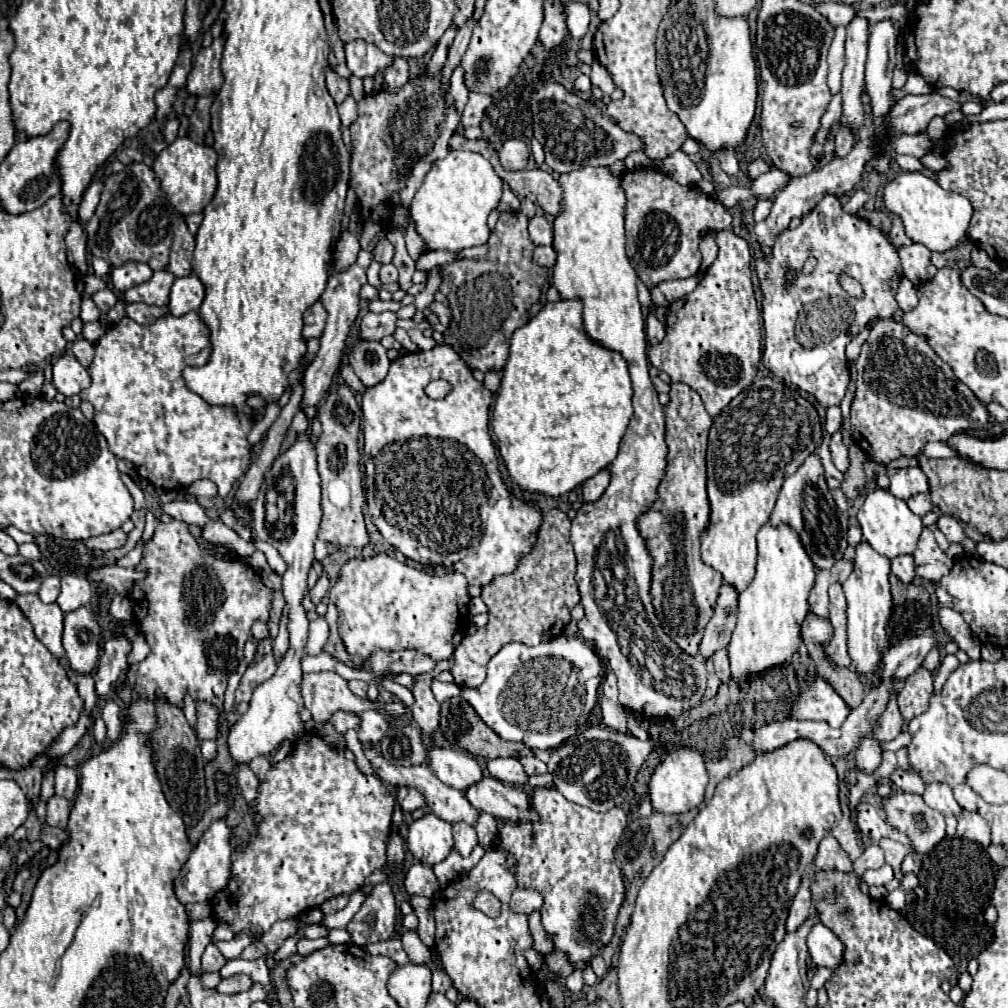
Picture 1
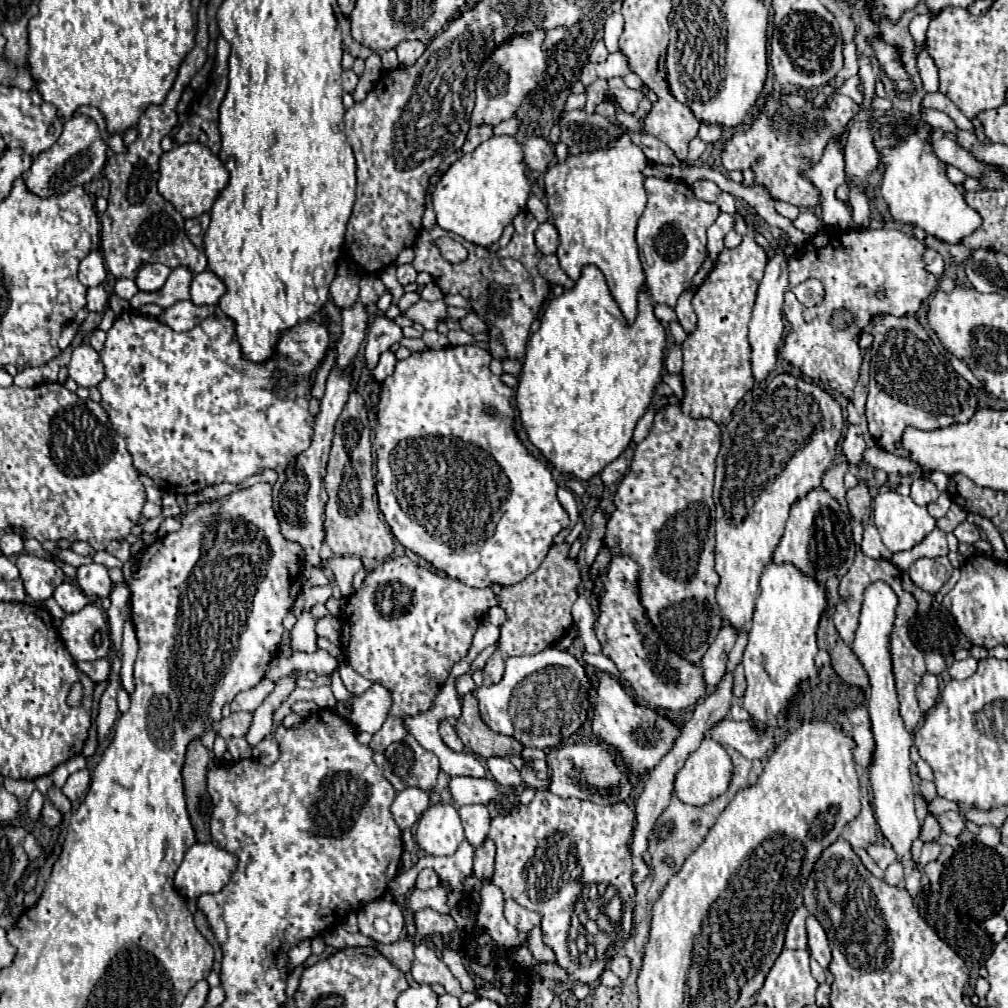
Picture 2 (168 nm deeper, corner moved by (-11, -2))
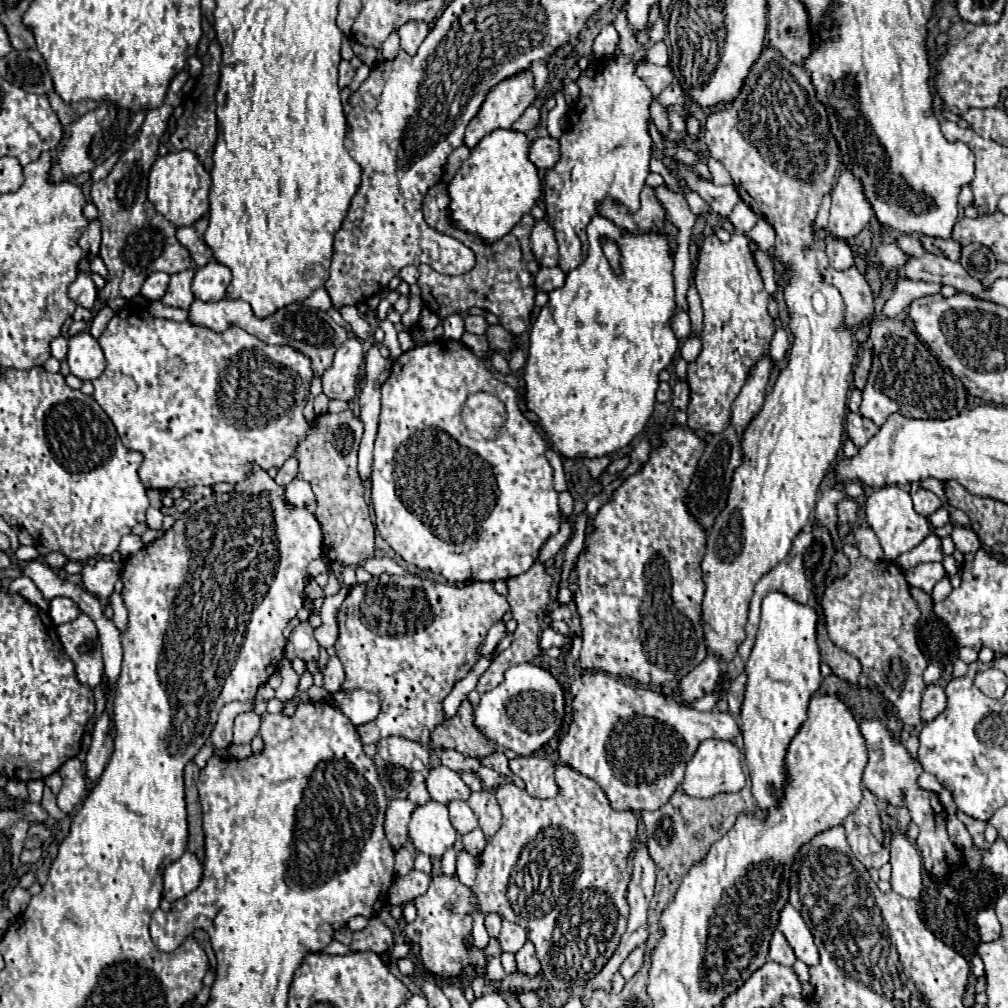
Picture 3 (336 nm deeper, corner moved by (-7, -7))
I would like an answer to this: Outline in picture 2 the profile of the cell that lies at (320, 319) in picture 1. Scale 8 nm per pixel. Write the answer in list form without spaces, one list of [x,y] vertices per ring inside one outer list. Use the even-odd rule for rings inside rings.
[[[130,309],[130,311],[124,311],[122,315],[118,315],[118,319],[114,321],[114,325],[108,331],[104,349],[100,351],[100,357],[102,357],[104,367],[106,367],[106,377],[98,383],[98,391],[102,393],[102,407],[108,411],[108,417],[112,421],[112,425],[116,427],[118,435],[126,439],[128,451],[134,457],[134,467],[142,475],[148,475],[152,481],[160,483],[170,493],[190,495],[190,493],[198,493],[204,487],[214,485],[214,483],[224,483],[224,481],[240,483],[242,479],[252,477],[254,473],[258,473],[262,469],[272,469],[272,471],[280,473],[280,471],[286,469],[286,465],[290,461],[294,461],[300,453],[304,453],[310,447],[310,439],[312,439],[312,431],[314,431],[314,417],[308,411],[308,401],[312,399],[310,375],[322,363],[322,359],[324,359],[324,355],[328,351],[328,341],[330,341],[330,335],[328,335],[328,329],[324,325],[320,325],[316,321],[304,321],[304,323],[292,327],[292,329],[282,331],[282,335],[280,335],[280,339],[278,339],[278,343],[274,347],[274,355],[268,361],[254,363],[254,361],[248,361],[242,355],[240,343],[236,339],[236,325],[226,315],[204,319],[192,331],[176,333],[166,323]]]

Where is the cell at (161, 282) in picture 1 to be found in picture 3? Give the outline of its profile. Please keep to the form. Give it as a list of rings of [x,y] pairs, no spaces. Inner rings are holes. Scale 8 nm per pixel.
[[[184,270],[184,272],[172,274],[168,292],[160,298],[160,302],[164,306],[172,306],[172,308],[188,308],[194,302],[194,294],[190,290],[192,276],[194,276],[194,270]]]

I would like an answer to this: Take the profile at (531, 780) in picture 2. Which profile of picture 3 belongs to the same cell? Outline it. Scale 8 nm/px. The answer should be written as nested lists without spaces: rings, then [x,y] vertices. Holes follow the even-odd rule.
[[[496,752],[496,754],[490,754],[490,756],[486,756],[486,758],[482,758],[482,764],[484,766],[488,766],[488,768],[494,768],[500,776],[506,776],[506,778],[510,778],[512,782],[516,782],[518,780],[518,776],[516,774],[512,774],[512,770],[510,770],[510,766],[508,766],[508,758],[504,756],[504,752]]]

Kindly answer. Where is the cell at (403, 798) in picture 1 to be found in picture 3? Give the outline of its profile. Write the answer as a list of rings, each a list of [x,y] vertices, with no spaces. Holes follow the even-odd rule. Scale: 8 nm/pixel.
[[[390,800],[384,820],[384,832],[394,850],[402,848],[408,840],[408,822],[416,804],[410,800]]]

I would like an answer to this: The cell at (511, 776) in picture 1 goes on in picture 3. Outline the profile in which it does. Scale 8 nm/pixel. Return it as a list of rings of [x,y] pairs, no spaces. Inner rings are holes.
[[[482,766],[482,768],[478,770],[478,774],[480,774],[480,778],[482,778],[482,782],[484,782],[484,786],[486,786],[488,790],[496,790],[496,788],[504,782],[504,778],[502,778],[498,772],[494,772],[492,768],[486,768],[486,766]]]

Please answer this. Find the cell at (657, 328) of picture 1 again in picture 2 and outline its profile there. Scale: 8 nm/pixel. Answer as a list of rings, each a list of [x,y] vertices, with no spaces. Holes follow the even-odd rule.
[[[670,345],[666,351],[666,371],[672,375],[680,375],[682,371],[682,351],[676,345]]]

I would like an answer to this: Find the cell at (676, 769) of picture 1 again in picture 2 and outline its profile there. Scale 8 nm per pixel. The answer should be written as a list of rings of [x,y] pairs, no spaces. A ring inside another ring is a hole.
[[[704,739],[700,743],[700,747],[686,759],[684,767],[678,771],[674,793],[678,795],[680,801],[684,801],[688,805],[704,805],[716,797],[720,797],[728,789],[732,777],[734,777],[734,765],[732,765],[726,749],[714,739]]]

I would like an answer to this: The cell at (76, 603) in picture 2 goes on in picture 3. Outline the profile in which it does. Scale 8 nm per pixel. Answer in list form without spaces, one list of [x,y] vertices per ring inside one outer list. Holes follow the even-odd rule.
[[[58,596],[50,600],[50,618],[54,620],[54,624],[64,624],[64,622],[72,622],[80,616],[80,608],[76,608],[76,604],[70,598]]]

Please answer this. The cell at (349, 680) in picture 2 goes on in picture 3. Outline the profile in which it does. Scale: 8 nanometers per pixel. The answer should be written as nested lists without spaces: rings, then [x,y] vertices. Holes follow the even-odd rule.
[[[334,656],[328,660],[328,668],[324,672],[324,688],[334,694],[338,690],[342,690],[342,684],[344,684],[344,668],[340,664],[340,660]]]

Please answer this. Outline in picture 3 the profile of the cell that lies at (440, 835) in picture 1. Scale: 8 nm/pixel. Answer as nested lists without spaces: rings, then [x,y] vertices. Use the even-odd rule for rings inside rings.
[[[430,800],[412,812],[410,840],[418,852],[438,860],[456,842],[456,830],[448,818],[448,806]]]

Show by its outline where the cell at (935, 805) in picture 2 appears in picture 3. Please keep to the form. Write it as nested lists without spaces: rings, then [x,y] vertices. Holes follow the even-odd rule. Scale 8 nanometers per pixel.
[[[958,810],[958,818],[960,818],[960,820],[964,822],[964,826],[968,828],[970,836],[972,836],[972,842],[974,842],[976,846],[980,846],[980,848],[988,848],[988,846],[990,846],[990,844],[986,844],[986,840],[984,840],[984,826],[986,826],[986,822],[974,820],[974,818],[966,816],[966,814],[960,812],[960,810]]]

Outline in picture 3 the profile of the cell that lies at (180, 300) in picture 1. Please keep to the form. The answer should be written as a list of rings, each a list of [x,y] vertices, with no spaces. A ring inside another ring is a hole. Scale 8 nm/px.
[[[210,260],[206,266],[198,268],[192,280],[192,292],[198,300],[222,300],[226,296],[226,286],[230,284],[232,274],[226,266]]]

